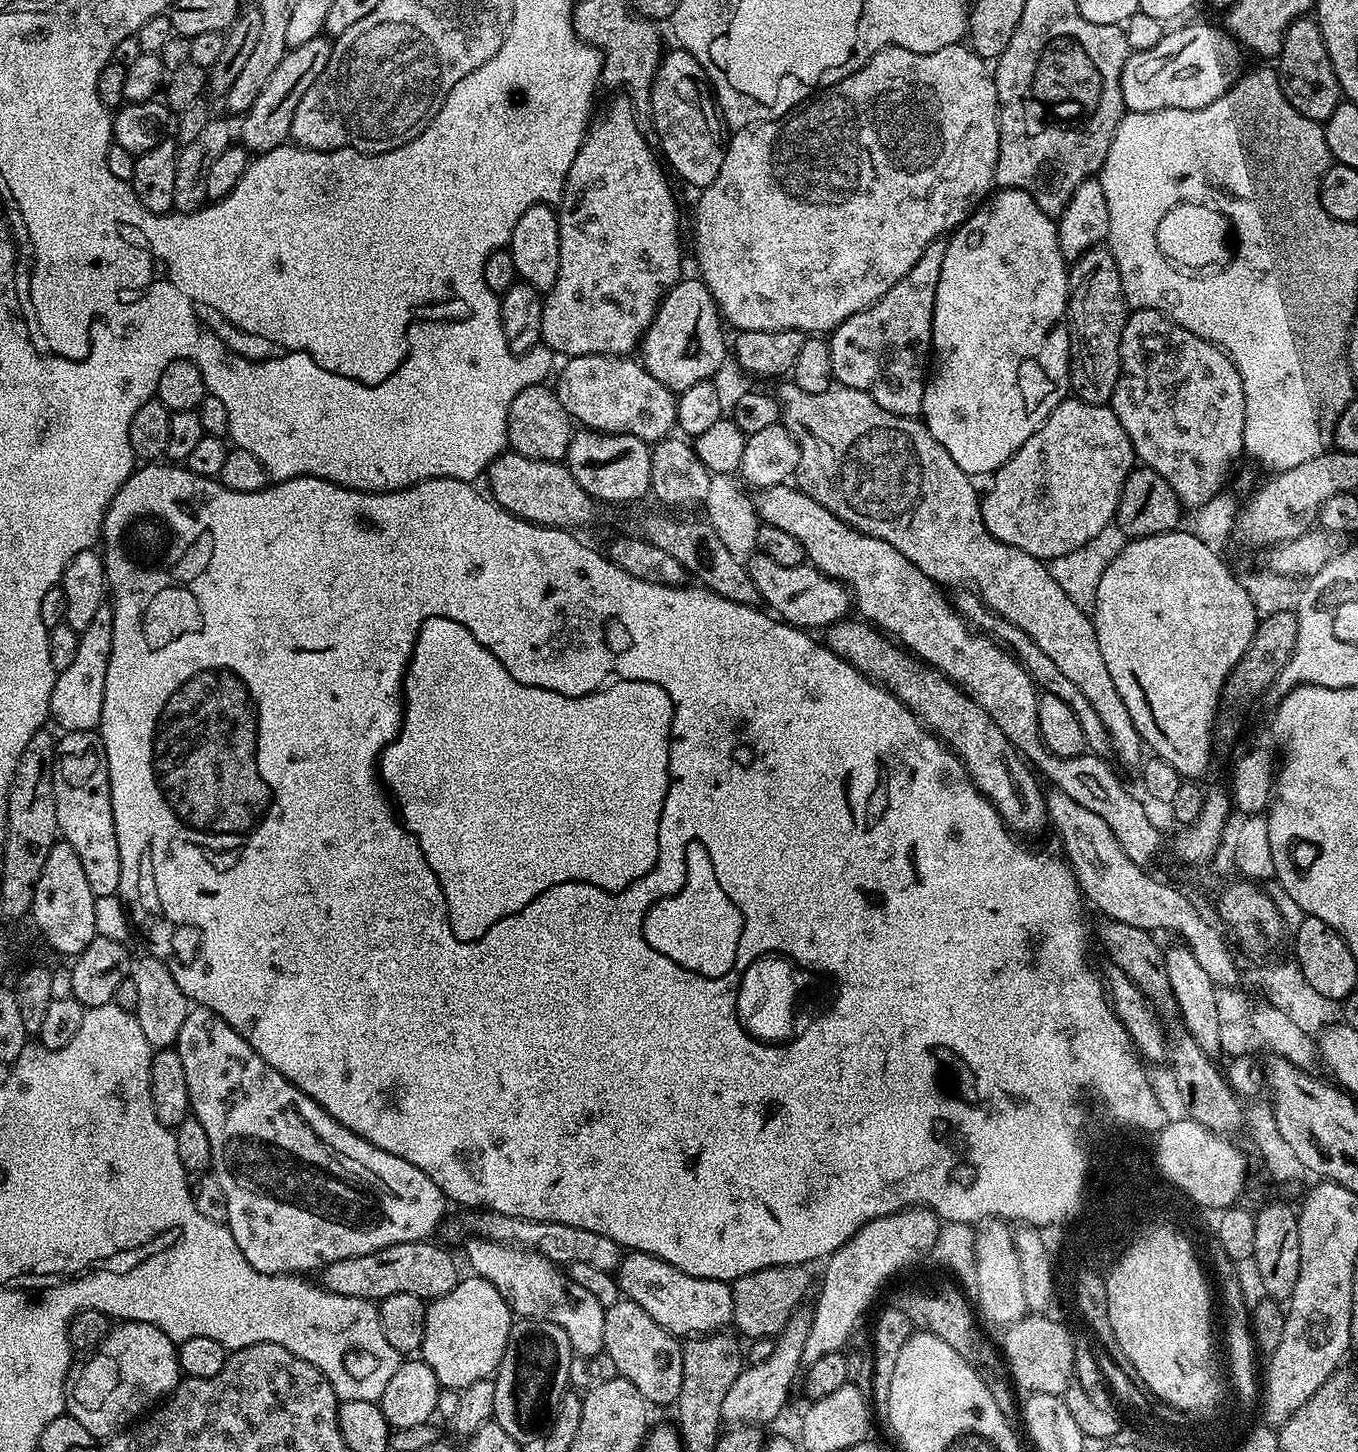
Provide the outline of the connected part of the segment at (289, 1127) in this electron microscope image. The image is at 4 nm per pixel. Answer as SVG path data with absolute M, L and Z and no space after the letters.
M189 1007L186 1022L182 1022L182 1030L178 1034L174 1049L181 1056L182 1070L185 1071L188 1087L188 1102L191 1115L202 1122L202 1130L206 1130L206 1138L210 1138L210 1154L212 1155L211 1171L222 1182L222 1191L226 1194L226 1210L228 1219L226 1226L230 1234L234 1234L234 1242L238 1242L238 1250L242 1250L242 1258L267 1276L283 1276L285 1274L308 1274L324 1269L327 1264L342 1262L346 1258L354 1258L362 1254L370 1254L382 1250L386 1246L398 1246L402 1242L418 1242L428 1240L437 1235L438 1229L445 1223L444 1204L446 1197L442 1189L434 1186L434 1178L430 1178L418 1166L406 1162L398 1154L390 1154L386 1150L376 1148L366 1138L354 1134L342 1122L338 1122L312 1096L307 1096L304 1089L295 1082L282 1078L272 1064L266 1063L264 1057L256 1053L255 1048L246 1042L244 1033L236 1032L227 1024L223 1016L218 1015L215 1008Z

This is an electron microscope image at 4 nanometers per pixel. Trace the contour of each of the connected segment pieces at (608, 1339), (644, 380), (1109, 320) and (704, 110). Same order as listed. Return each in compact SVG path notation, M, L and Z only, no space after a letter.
M621 1298L604 1310L604 1351L615 1371L628 1380L649 1405L675 1405L682 1385L683 1350L677 1337L668 1332L638 1302Z
M570 356L563 361L564 369L555 377L554 391L558 402L571 416L577 425L594 432L617 432L618 434L630 434L640 440L655 442L663 440L676 428L676 396L654 374L644 369L639 359L628 356Z
M1106 246L1091 248L1071 265L1068 273L1070 291L1068 294L1068 323L1072 337L1072 383L1071 391L1075 399L1088 404L1108 404L1114 394L1114 386L1120 377L1120 343L1124 323L1128 321L1130 309L1124 301L1122 282L1112 251Z
M676 46L673 49L673 52L665 51L660 57L660 65L656 77L652 79L652 91L648 93L646 104L652 107L652 124L656 127L656 136L660 139L658 148L667 167L673 173L676 171L690 187L702 190L710 186L710 182L718 178L718 170L722 170L722 158L726 158L730 129L724 122L712 84L698 58L694 58L694 54L682 47Z

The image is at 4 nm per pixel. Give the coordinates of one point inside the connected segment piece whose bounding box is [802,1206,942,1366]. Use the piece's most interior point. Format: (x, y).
(882, 1247)

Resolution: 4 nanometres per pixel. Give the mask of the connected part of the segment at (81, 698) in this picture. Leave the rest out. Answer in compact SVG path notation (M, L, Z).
M111 607L100 608L98 614L94 614L94 622L90 622L90 626L86 626L86 630L79 634L74 662L58 673L50 698L51 719L57 720L64 732L91 732L99 729L102 702L106 699L106 666L110 662L114 634Z

